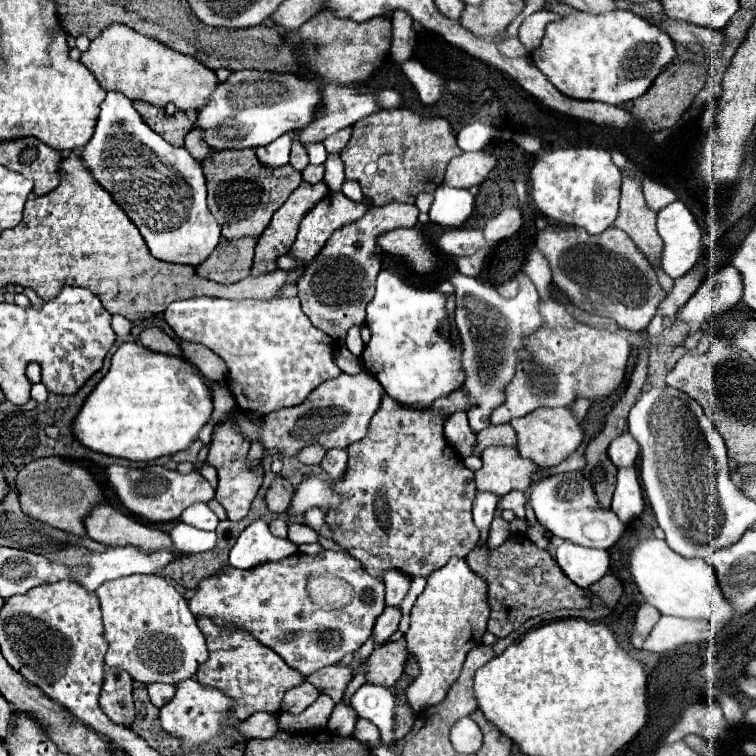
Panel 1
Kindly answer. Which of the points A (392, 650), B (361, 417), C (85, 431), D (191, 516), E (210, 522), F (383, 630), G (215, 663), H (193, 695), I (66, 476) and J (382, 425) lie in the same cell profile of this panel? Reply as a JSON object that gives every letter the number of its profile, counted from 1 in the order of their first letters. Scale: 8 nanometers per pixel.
{"A":1,"B":2,"C":3,"D":4,"E":4,"F":5,"G":6,"H":7,"I":8,"J":9}

